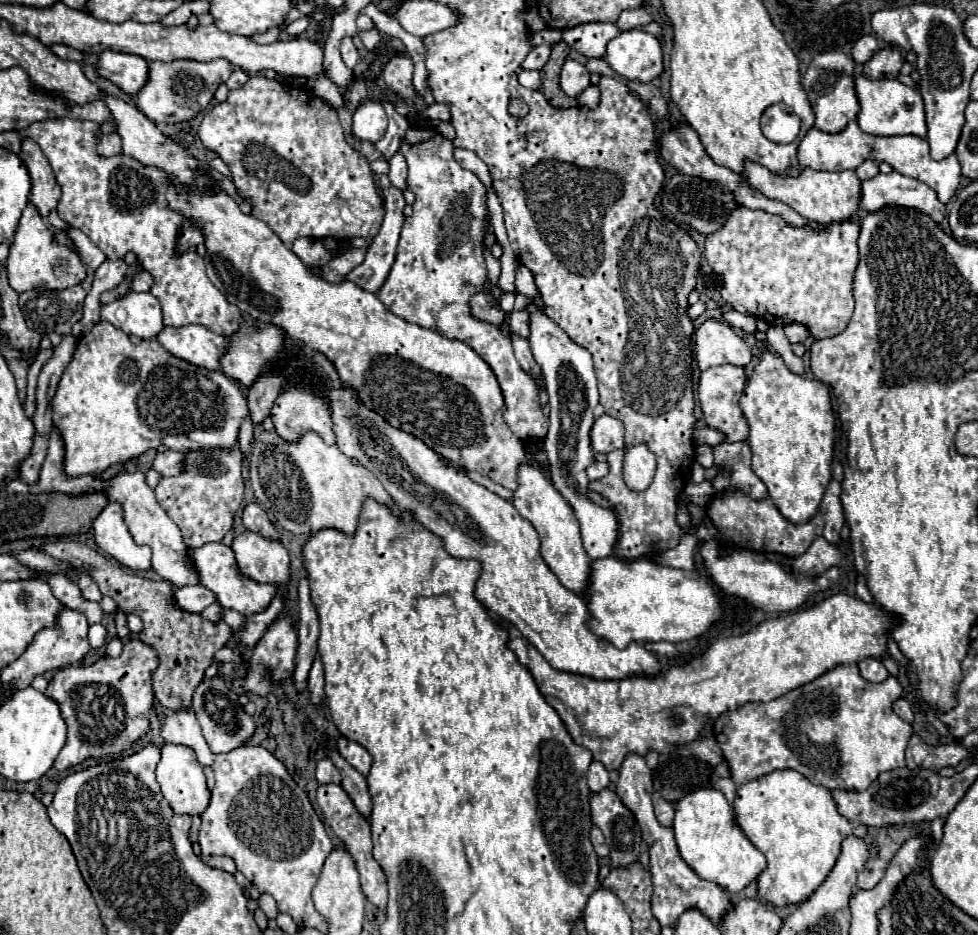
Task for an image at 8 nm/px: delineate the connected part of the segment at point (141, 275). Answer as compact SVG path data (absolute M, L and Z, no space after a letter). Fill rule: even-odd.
M137 271L133 277L131 289L133 291L149 291L151 285L153 285L153 277L149 277L149 273L145 273L145 271Z

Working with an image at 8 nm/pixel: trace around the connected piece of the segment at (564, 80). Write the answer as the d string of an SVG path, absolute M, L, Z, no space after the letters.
M567 59L561 67L561 89L569 97L577 97L589 87L589 71L579 61Z

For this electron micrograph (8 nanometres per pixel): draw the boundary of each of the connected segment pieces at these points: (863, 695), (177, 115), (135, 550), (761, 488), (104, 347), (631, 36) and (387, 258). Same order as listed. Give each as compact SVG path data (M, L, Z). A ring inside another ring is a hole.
M855 663L837 665L815 681L805 683L769 703L745 703L735 711L725 711L713 723L715 739L731 767L731 779L735 785L759 779L777 769L793 769L805 775L811 783L827 789L865 791L879 773L905 767L905 747L913 729L893 711L893 703L901 695L903 687L891 675L881 683L871 683L861 677Z
M177 59L171 63L151 61L149 63L149 81L137 93L137 107L155 123L183 123L193 119L197 113L205 111L211 103L219 83L225 83L231 75L231 63L227 59L215 59L209 63Z
M109 503L99 517L93 521L95 543L101 551L115 557L121 565L129 569L151 569L151 549L147 545L137 545L131 537L119 503Z
M745 441L721 443L715 447L715 467L719 473L713 479L715 493L737 489L753 499L765 499L767 487L751 469L751 449Z
M99 321L87 335L79 337L73 357L57 383L51 399L51 411L53 425L65 447L63 471L67 477L103 473L111 465L125 463L147 449L157 449L159 445L181 453L197 449L235 449L239 427L249 415L243 393L221 371L201 369L177 359L155 339L133 343L127 333L107 321Z
M643 29L619 33L609 41L605 61L627 81L651 83L663 73L661 43Z
M381 175L379 177L379 187L383 191L383 197L385 197L385 219L383 219L383 225L381 225L381 231L377 233L377 237L371 241L369 249L367 249L367 255L365 255L365 261L355 267L347 279L357 283L361 289L365 291L371 291L371 293L377 293L381 289L381 285L385 283L389 271L391 271L391 265L395 261L395 251L397 251L397 241L399 241L399 233L401 233L401 225L403 225L403 207L405 207L405 199L403 199L403 191L397 189L387 175Z

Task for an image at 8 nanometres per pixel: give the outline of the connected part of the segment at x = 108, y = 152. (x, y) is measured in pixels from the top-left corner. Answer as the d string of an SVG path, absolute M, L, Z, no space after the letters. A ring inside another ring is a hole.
M117 133L103 135L103 137L101 137L101 141L99 141L97 151L99 151L103 157L111 157L111 155L121 153L121 137L119 137Z

